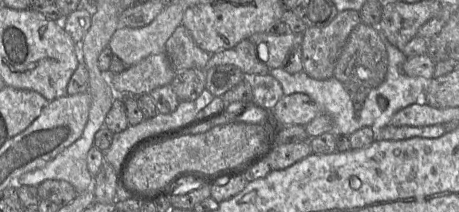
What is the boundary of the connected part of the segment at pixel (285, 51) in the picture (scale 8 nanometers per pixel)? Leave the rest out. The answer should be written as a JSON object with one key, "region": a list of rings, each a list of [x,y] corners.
{"region":[[[267,32],[256,33],[248,39],[255,45],[257,57],[269,69],[283,68],[284,62],[294,46],[301,46],[302,34],[288,32],[282,35],[273,35]]]}

